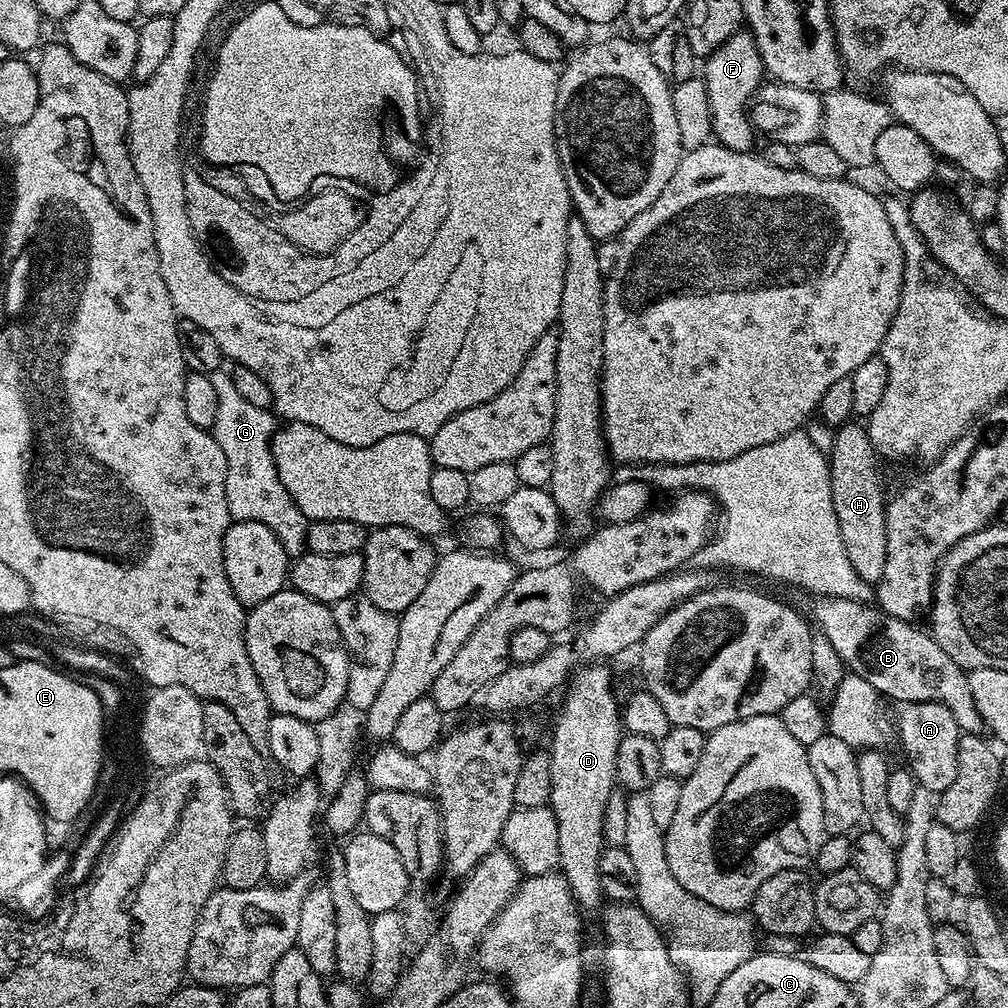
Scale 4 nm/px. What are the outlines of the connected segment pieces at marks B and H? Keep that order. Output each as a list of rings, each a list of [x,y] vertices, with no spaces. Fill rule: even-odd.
[[[822,596],[815,601],[816,605],[812,608],[811,619],[816,619],[815,627],[820,627],[819,635],[828,640],[834,650],[839,654],[840,660],[844,663],[853,676],[866,678],[870,686],[879,692],[881,697],[892,700],[900,700],[901,705],[917,704],[918,702],[938,702],[954,714],[954,722],[958,722],[961,733],[969,732],[975,736],[981,735],[982,721],[978,714],[978,706],[974,706],[974,694],[970,694],[970,682],[968,672],[938,646],[938,642],[927,631],[924,632],[915,623],[907,620],[899,620],[893,616],[888,616],[878,606],[873,606],[868,602],[860,600],[847,600],[837,596]]]
[[[845,422],[835,429],[834,446],[828,456],[830,470],[830,494],[834,498],[834,518],[838,518],[838,534],[842,534],[842,546],[846,546],[846,558],[854,566],[856,577],[865,584],[875,585],[882,578],[886,566],[886,495],[880,485],[880,464],[875,446],[870,442],[868,429],[860,422]]]

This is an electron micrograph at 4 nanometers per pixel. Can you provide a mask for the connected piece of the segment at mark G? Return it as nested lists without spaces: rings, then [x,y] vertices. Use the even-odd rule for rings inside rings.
[[[231,375],[212,376],[214,390],[218,390],[218,418],[210,430],[226,454],[226,502],[233,521],[257,520],[262,526],[270,526],[290,554],[305,547],[308,539],[308,517],[298,510],[294,498],[286,494],[286,486],[278,478],[278,470],[272,453],[272,435],[278,420],[269,409],[253,406],[234,387]]]

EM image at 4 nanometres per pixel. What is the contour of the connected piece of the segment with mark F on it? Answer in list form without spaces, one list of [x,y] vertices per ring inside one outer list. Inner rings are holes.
[[[747,30],[733,34],[703,61],[702,79],[706,86],[706,94],[710,98],[712,135],[722,147],[735,152],[753,151],[752,143],[758,136],[750,119],[750,101],[760,89],[765,76],[764,63],[760,61],[758,46],[752,33]]]

